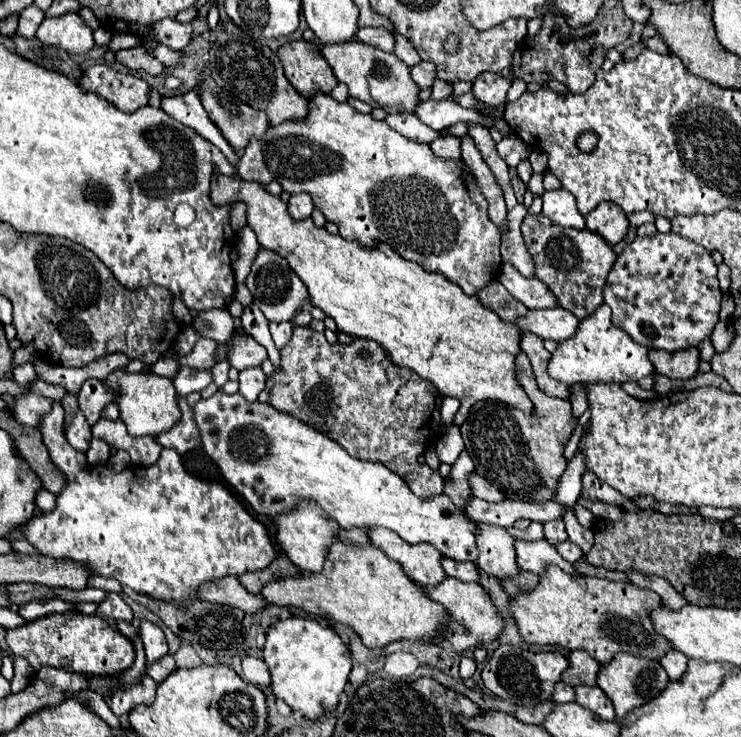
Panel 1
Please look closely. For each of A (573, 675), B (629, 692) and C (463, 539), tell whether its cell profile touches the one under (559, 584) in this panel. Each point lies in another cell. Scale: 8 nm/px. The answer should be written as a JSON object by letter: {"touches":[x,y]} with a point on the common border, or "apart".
{"A":{"touches":[589,654]},"B":{"touches":[630,655]},"C":"apart"}

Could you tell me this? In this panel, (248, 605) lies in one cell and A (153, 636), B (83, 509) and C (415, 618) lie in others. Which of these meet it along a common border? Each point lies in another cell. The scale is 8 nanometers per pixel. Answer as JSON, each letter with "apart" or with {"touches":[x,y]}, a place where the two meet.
{"A":"apart","B":{"touches":[214,582]},"C":{"touches":[264,597]}}

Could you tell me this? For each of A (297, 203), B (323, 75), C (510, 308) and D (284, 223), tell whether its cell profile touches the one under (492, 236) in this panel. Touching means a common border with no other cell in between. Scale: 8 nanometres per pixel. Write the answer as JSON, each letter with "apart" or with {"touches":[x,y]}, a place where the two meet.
{"A":{"touches":[306,193]},"B":{"touches":[319,92]},"C":{"touches":[487,286]},"D":{"touches":[409,260]}}

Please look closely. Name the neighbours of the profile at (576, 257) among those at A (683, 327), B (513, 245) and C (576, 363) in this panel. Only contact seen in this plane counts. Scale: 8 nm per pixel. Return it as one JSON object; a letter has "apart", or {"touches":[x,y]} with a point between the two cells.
{"A":{"touches":[606,278]},"B":{"touches":[527,247]},"C":{"touches":[592,312]}}

